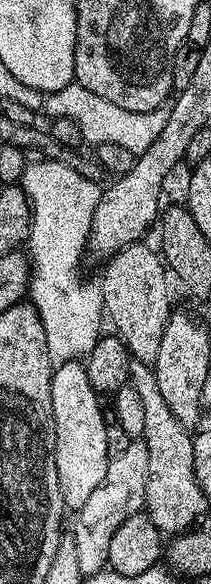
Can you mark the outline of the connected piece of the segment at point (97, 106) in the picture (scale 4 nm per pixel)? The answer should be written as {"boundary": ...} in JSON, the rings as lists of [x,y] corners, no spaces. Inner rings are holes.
{"boundary":[[[76,83],[63,87],[63,91],[58,93],[48,94],[44,101],[44,112],[49,112],[50,118],[66,117],[79,123],[81,139],[86,146],[96,147],[103,143],[115,143],[119,147],[127,147],[127,151],[134,155],[147,151],[147,147],[151,147],[155,139],[159,139],[159,131],[163,131],[167,116],[164,108],[152,109],[146,113],[123,111],[123,107],[103,99],[103,95],[95,95],[95,91],[87,91],[87,87]]]}

